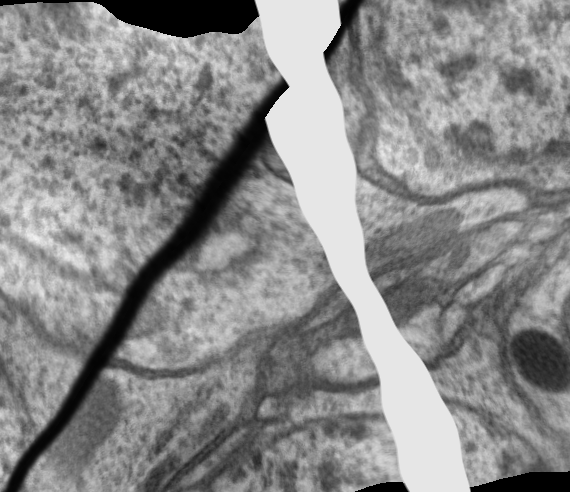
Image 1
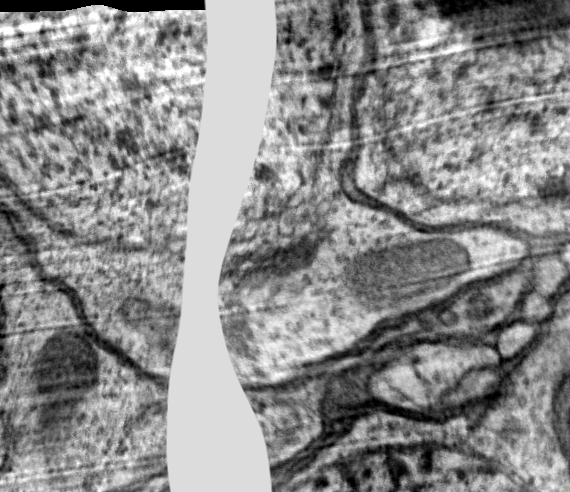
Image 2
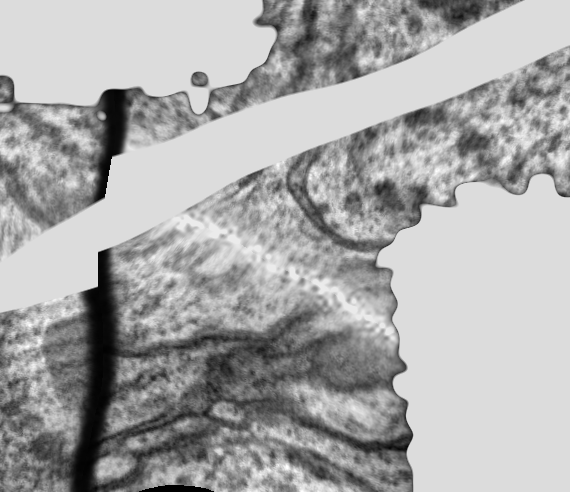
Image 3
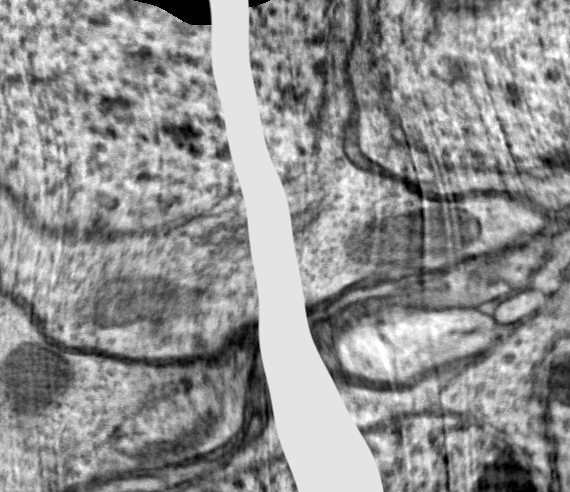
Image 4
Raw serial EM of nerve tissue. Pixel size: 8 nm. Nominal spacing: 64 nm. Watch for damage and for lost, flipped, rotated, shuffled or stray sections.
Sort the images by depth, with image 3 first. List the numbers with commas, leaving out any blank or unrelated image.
3, 1, 4, 2

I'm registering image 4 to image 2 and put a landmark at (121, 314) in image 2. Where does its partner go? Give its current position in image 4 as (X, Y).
(94, 318)

